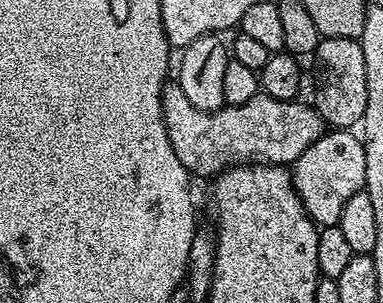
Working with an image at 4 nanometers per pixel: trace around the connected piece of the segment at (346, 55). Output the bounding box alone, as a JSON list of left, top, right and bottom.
[311,37,367,130]

